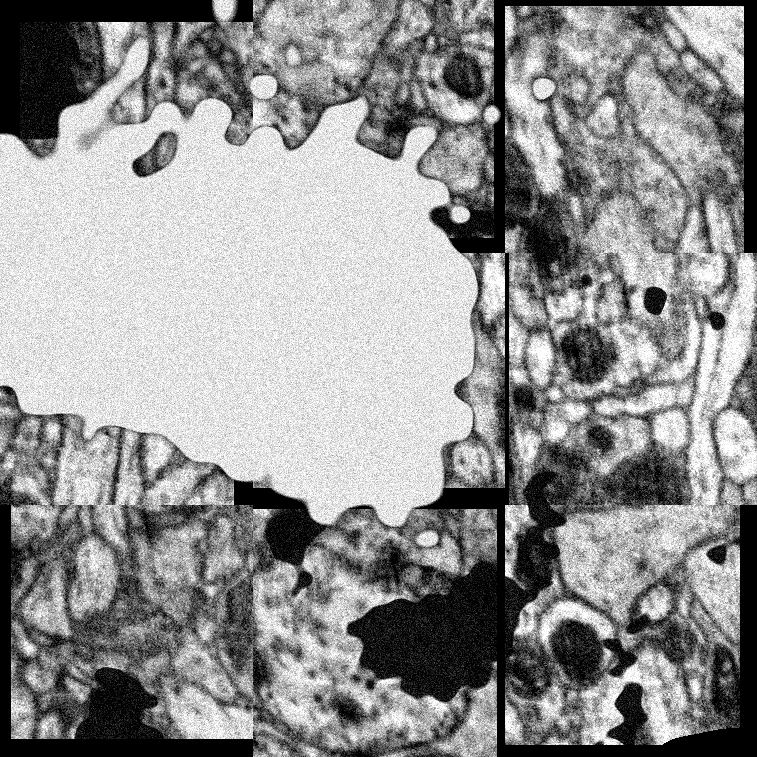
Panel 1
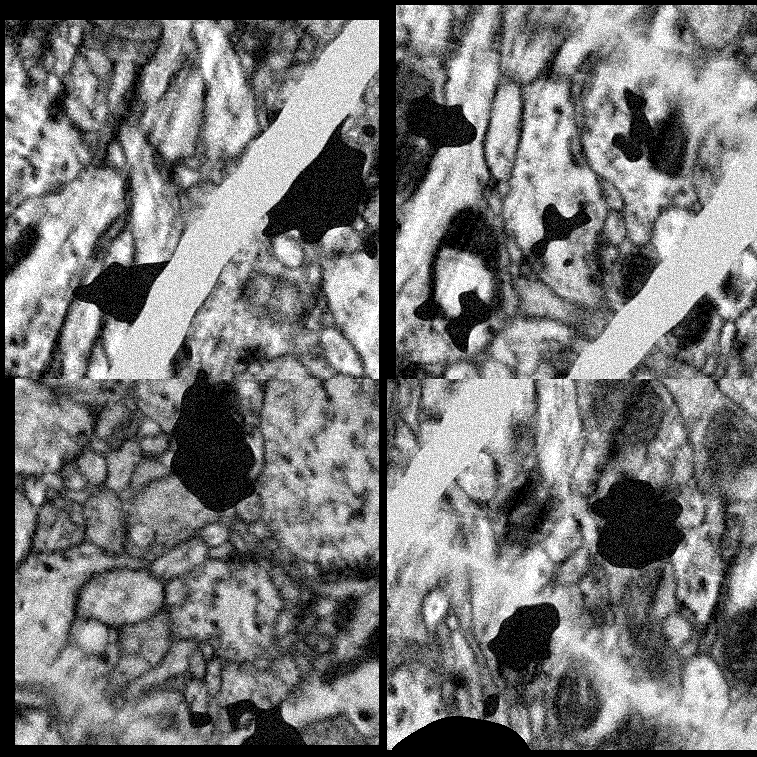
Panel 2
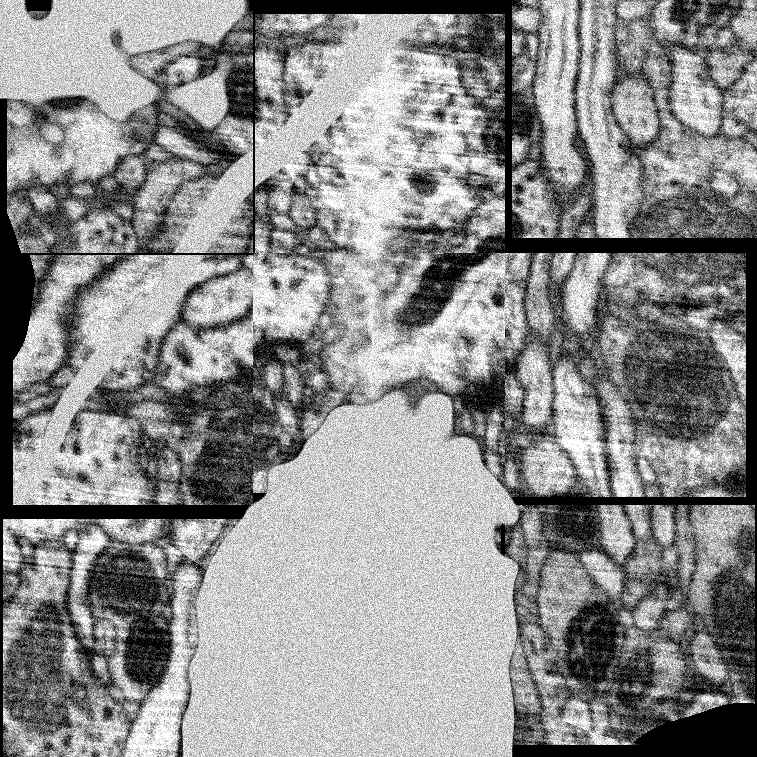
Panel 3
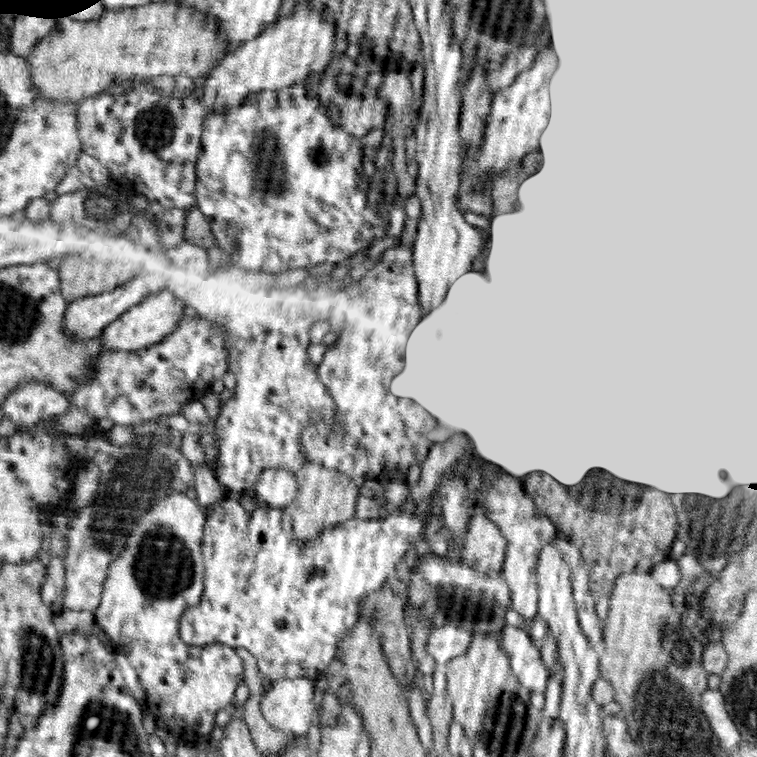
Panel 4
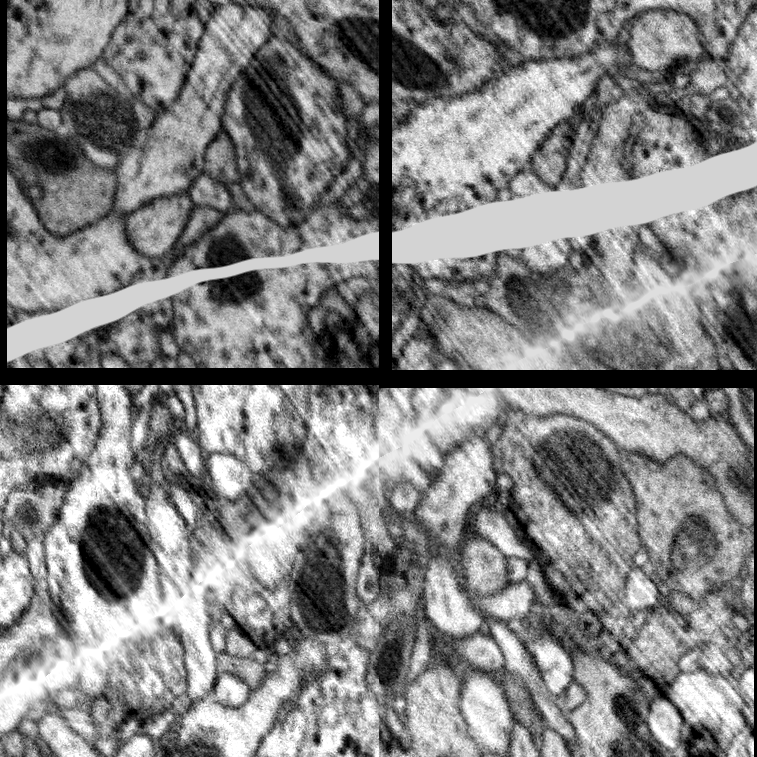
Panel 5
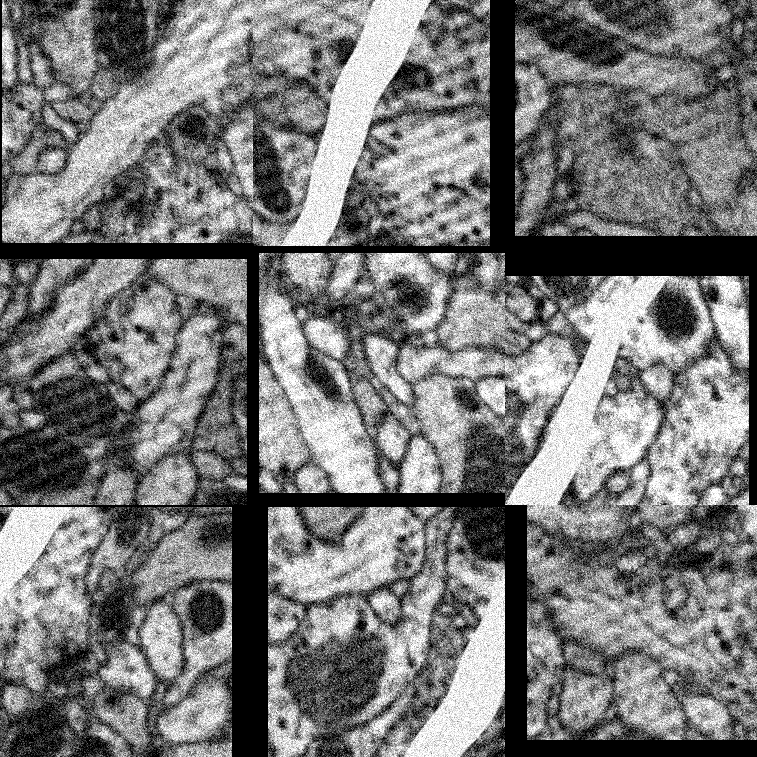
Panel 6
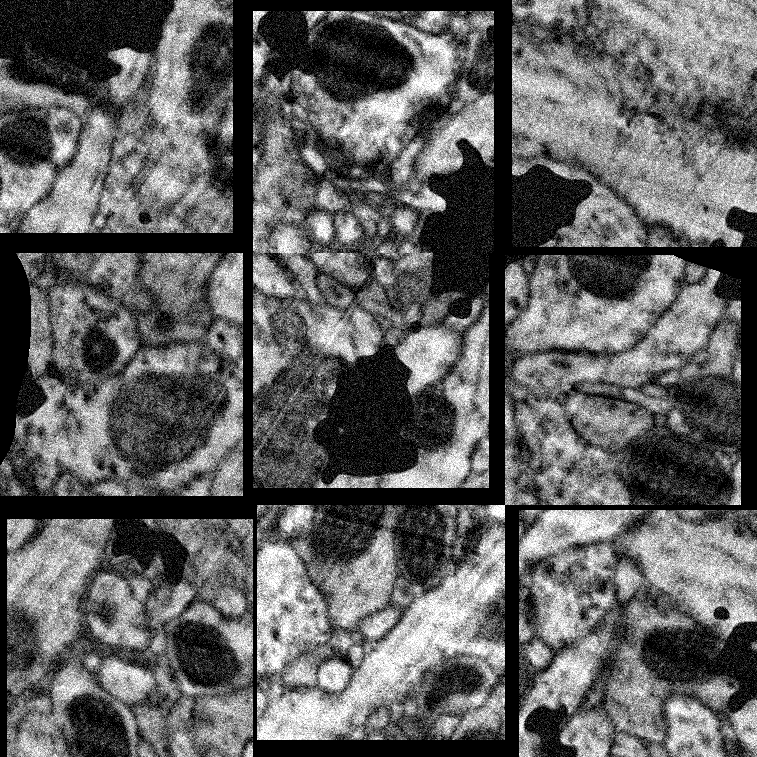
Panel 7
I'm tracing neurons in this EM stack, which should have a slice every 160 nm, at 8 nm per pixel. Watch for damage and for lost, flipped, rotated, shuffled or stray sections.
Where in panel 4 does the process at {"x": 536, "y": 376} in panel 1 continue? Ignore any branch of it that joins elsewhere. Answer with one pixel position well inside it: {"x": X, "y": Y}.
{"x": 507, "y": 504}

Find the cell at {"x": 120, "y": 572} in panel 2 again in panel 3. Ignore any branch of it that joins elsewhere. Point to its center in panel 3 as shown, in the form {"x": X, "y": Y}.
{"x": 223, "y": 301}

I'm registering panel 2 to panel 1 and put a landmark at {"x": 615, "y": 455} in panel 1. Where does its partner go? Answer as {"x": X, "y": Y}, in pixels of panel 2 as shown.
{"x": 606, "y": 707}

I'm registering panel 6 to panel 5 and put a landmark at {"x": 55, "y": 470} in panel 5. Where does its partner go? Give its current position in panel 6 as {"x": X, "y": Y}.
{"x": 355, "y": 715}

